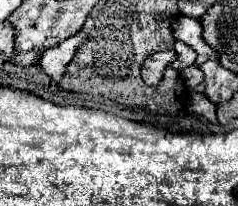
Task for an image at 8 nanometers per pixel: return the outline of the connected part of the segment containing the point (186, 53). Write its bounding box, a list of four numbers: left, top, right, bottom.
[173,42,197,72]

